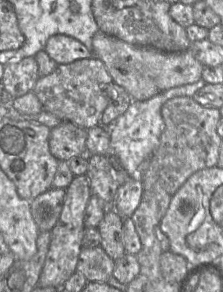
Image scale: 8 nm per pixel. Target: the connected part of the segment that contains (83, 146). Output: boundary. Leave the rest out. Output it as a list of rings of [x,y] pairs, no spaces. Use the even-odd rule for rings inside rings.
[[[61,122],[50,131],[49,149],[58,161],[87,155],[88,130],[71,122]]]

